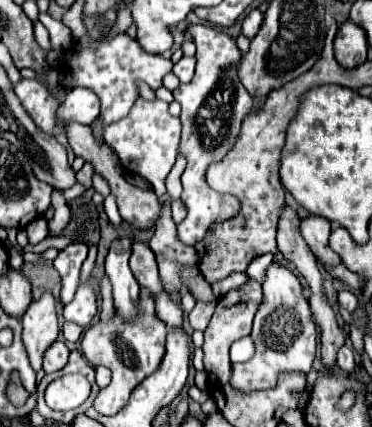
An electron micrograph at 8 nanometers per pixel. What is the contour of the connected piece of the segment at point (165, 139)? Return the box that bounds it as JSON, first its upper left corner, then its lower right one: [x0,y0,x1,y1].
[103,98,181,196]

